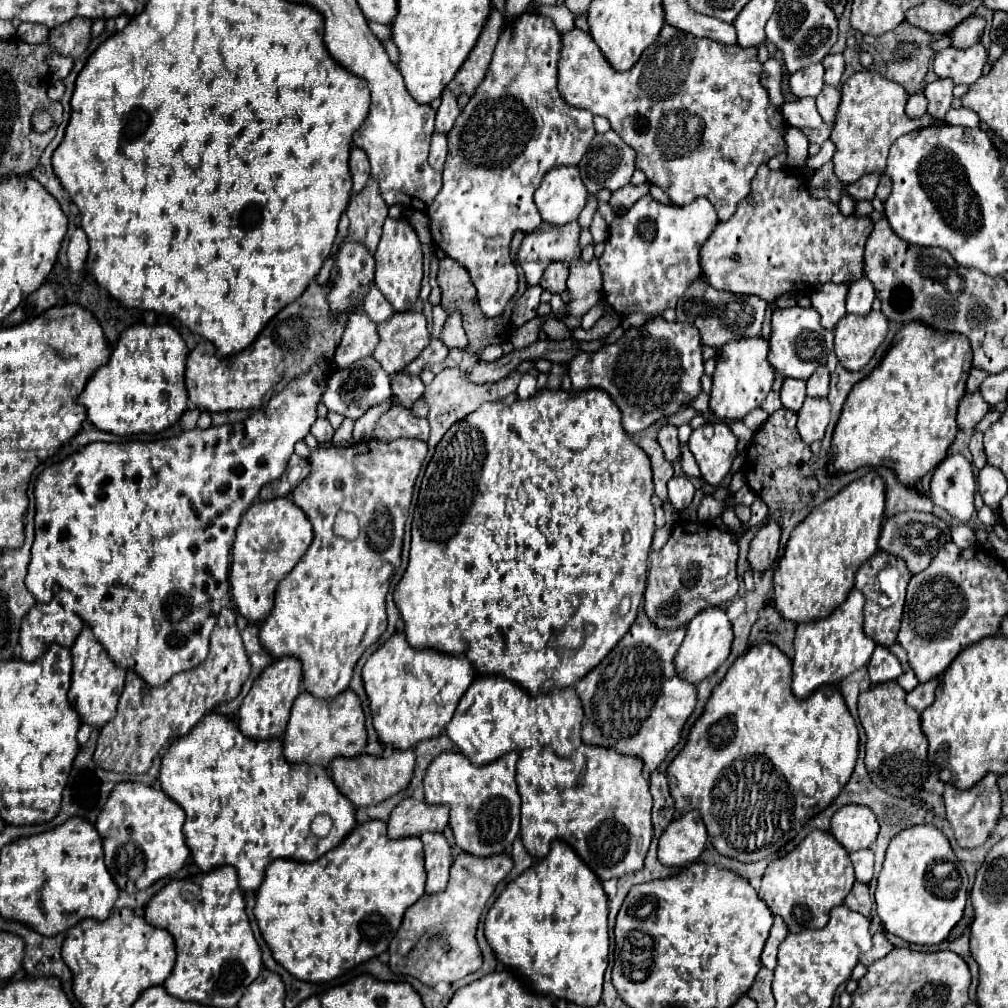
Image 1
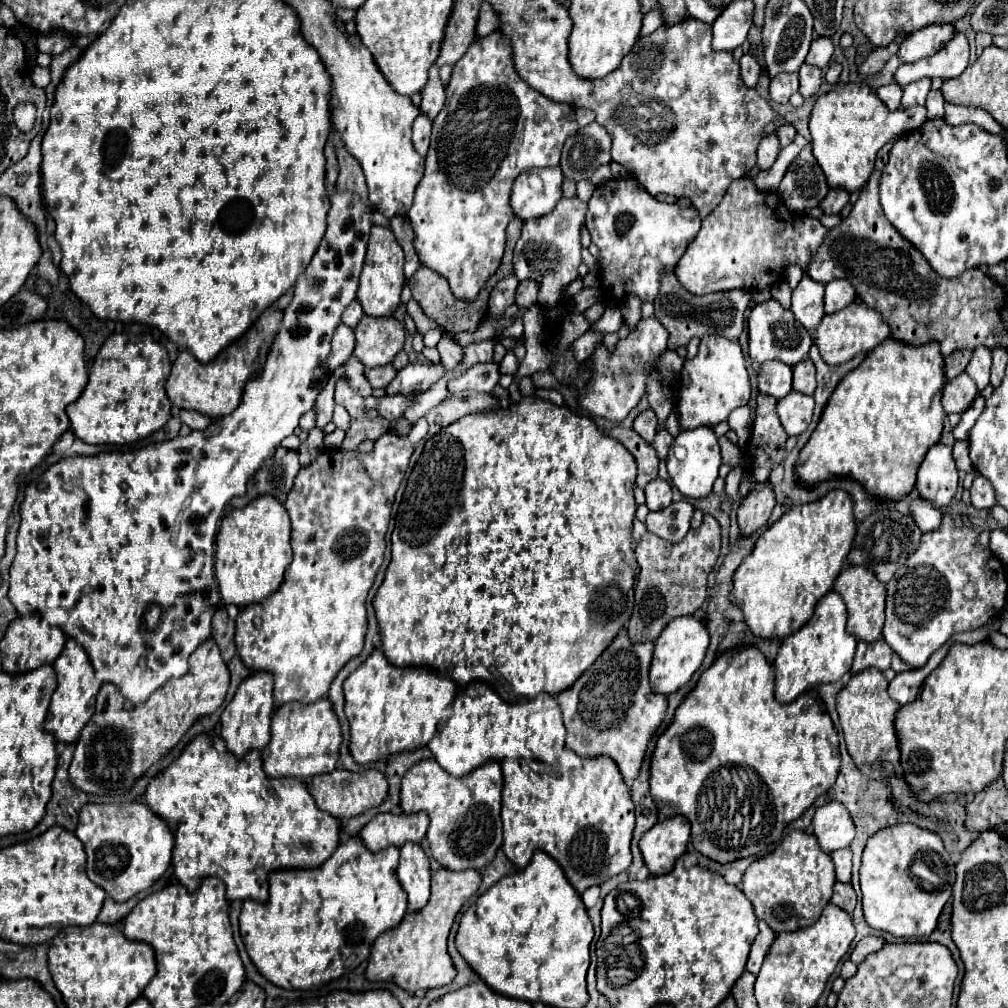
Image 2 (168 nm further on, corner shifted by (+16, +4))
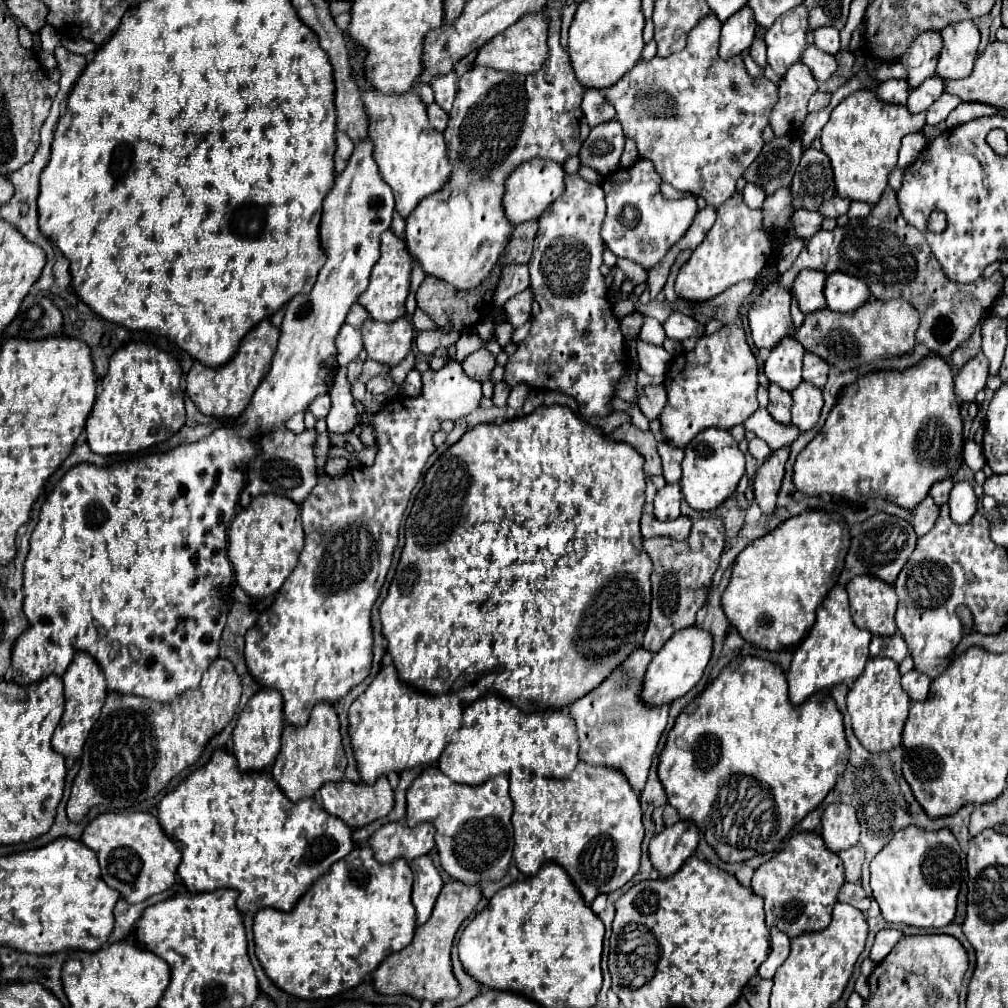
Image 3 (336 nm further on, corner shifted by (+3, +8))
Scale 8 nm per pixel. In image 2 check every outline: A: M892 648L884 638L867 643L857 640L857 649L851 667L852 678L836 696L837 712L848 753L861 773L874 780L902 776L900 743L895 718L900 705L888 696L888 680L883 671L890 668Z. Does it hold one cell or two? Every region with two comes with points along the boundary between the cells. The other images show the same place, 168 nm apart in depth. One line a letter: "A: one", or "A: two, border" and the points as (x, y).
A: two, border (882, 671), (869, 667), (852, 674)

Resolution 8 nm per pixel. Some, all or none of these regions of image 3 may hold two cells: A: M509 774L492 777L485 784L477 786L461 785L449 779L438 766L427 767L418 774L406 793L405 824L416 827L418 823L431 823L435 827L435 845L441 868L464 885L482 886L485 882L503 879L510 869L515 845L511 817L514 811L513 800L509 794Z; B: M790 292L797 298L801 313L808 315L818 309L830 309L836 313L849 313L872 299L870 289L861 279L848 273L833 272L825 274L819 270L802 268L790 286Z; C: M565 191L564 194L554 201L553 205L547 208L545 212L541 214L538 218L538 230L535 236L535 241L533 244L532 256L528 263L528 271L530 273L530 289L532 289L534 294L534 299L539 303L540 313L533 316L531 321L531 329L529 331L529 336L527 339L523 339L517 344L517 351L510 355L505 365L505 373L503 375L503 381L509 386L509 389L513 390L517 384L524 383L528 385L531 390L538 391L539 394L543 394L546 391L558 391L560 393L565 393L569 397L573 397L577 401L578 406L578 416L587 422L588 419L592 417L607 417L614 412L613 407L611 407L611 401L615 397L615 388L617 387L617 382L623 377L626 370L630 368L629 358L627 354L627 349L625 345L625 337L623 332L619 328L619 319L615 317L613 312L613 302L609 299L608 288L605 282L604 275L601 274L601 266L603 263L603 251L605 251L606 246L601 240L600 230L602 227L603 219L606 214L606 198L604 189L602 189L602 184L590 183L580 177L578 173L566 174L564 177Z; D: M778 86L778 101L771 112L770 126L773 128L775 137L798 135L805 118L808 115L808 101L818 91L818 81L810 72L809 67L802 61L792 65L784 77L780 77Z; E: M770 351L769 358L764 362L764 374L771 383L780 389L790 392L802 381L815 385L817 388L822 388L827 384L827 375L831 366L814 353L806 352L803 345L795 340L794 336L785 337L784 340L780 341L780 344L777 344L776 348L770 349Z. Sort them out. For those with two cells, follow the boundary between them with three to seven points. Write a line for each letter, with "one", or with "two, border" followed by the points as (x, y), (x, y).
A: one
B: two, border (826, 274), (823, 285), (826, 308)
C: one
D: one
E: two, border (805, 351), (801, 362), (801, 378), (803, 380)

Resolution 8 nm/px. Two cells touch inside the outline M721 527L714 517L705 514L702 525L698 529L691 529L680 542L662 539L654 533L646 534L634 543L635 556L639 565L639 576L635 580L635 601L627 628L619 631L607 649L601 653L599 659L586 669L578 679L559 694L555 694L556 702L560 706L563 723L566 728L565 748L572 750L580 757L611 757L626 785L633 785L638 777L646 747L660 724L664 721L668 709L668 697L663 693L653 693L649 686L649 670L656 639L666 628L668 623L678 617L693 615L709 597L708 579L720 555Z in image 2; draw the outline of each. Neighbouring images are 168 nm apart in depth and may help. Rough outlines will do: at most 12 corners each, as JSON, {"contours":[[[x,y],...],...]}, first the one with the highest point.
{"contours":[[[705,514],[680,542],[646,534],[627,624],[656,642],[709,597],[721,527]],[[619,631],[555,694],[565,748],[626,785],[668,709],[655,642]]]}

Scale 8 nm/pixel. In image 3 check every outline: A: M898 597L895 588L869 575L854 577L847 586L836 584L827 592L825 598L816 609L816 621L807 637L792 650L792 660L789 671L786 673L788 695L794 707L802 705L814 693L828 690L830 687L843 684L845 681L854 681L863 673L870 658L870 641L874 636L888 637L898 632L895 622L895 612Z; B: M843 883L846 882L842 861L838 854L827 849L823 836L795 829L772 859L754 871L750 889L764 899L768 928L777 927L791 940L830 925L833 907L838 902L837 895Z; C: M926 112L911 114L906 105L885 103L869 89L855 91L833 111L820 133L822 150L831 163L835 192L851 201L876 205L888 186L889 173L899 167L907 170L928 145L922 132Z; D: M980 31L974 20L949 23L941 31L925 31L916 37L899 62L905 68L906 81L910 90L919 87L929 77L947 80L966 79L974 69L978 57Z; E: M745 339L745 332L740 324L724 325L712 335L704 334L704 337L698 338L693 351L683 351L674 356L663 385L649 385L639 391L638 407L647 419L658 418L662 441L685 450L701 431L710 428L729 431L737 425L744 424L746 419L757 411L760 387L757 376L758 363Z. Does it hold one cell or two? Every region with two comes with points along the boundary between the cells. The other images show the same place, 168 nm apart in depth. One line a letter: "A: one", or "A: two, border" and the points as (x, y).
A: two, border (846, 586), (845, 591), (852, 622), (858, 628), (868, 630), (873, 636)
B: one
C: two, border (921, 131), (910, 132), (901, 140), (897, 153), (898, 166)
D: two, border (940, 31), (941, 45), (935, 67), (936, 75)
E: two, border (664, 384), (666, 403), (658, 418)

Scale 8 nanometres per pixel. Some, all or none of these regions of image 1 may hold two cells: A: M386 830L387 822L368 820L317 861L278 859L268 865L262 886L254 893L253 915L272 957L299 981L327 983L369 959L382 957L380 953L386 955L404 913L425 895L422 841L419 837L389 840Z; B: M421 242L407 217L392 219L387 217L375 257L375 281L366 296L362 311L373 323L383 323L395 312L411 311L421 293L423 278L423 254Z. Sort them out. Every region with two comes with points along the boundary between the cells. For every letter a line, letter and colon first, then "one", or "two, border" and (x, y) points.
A: one
B: two, border (374, 283), (378, 291), (395, 311)

